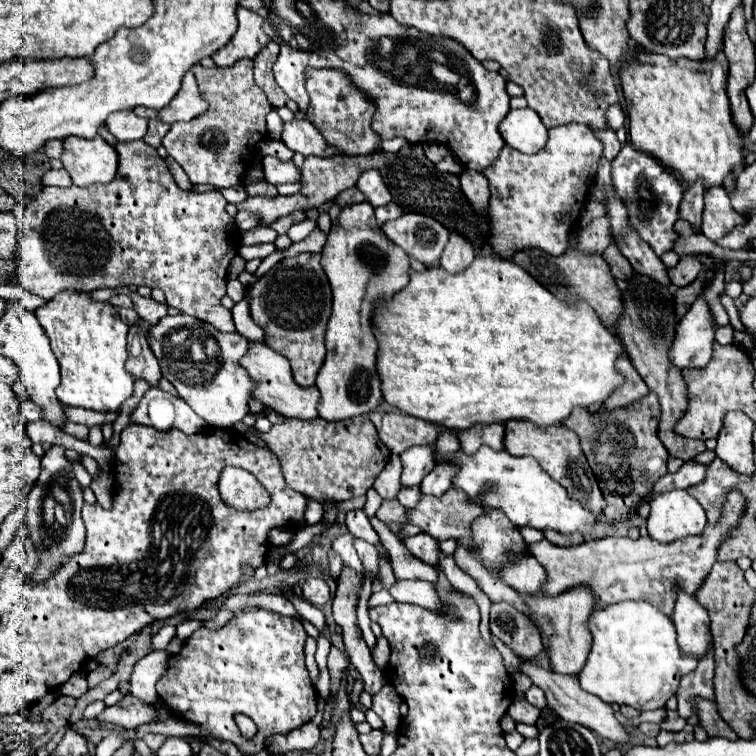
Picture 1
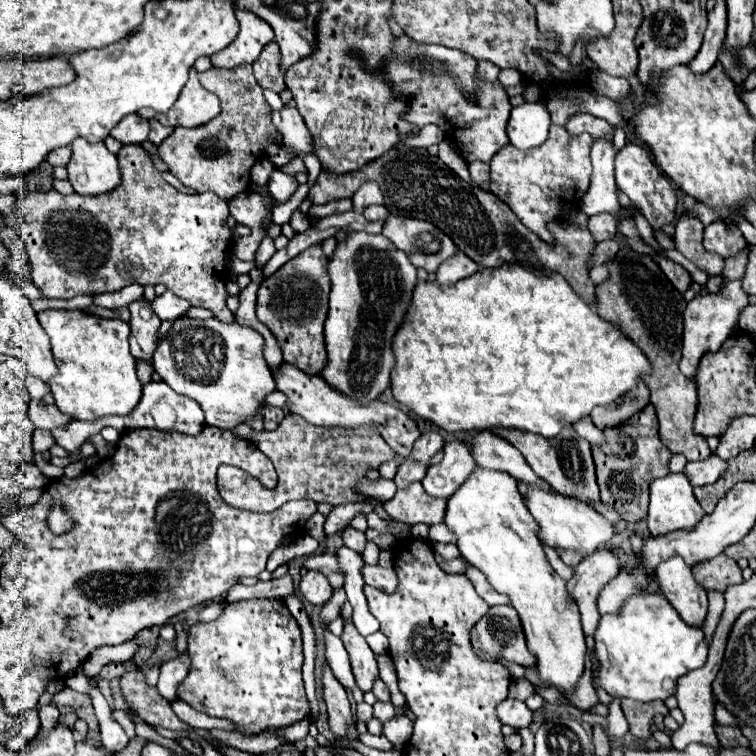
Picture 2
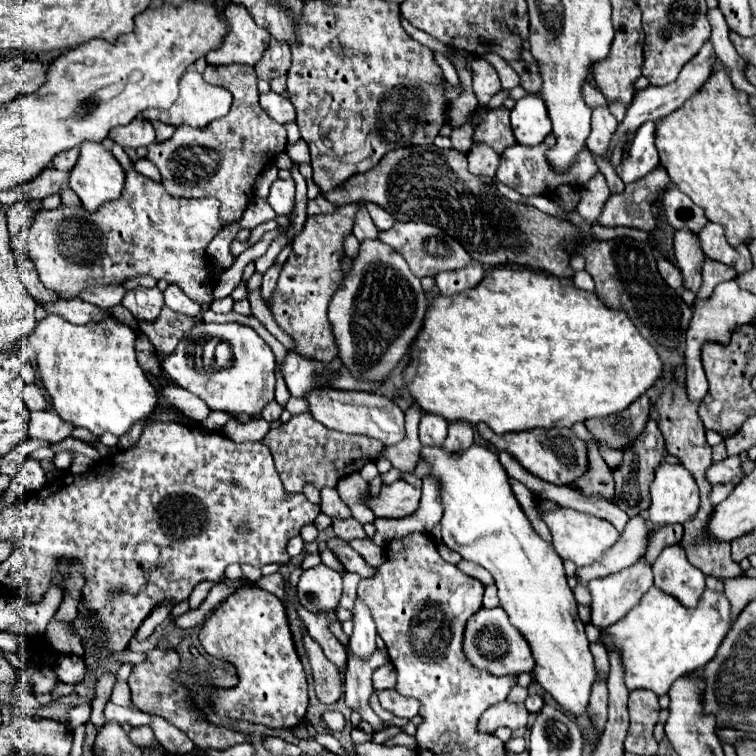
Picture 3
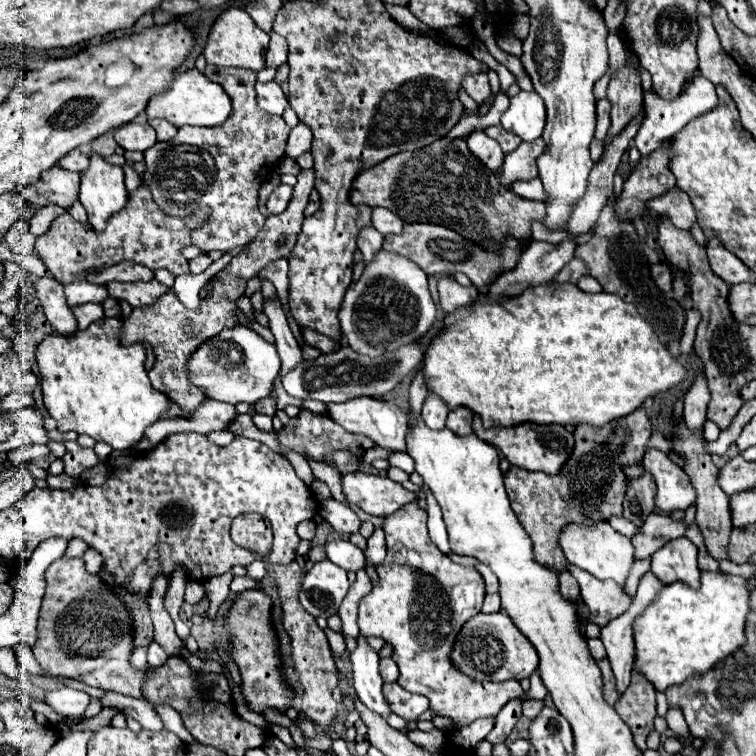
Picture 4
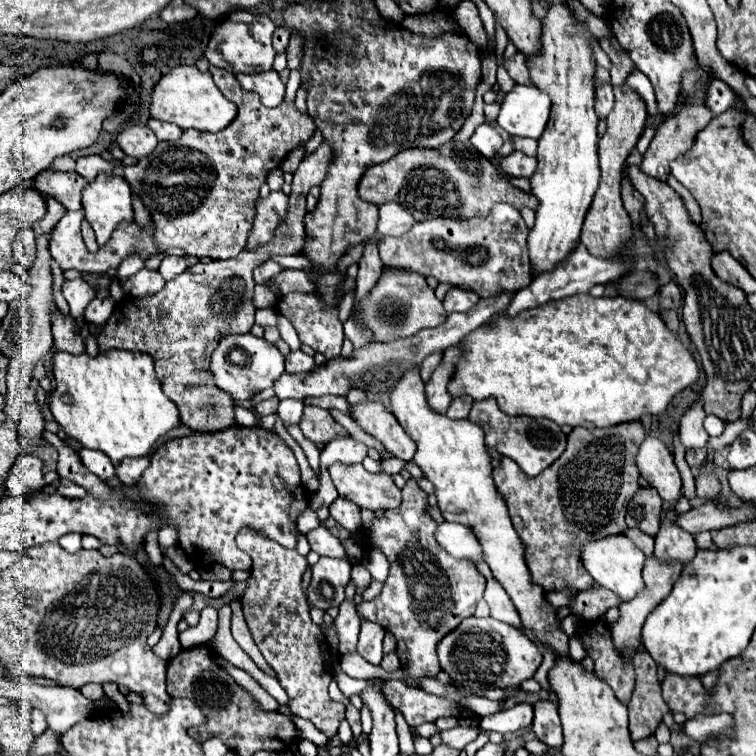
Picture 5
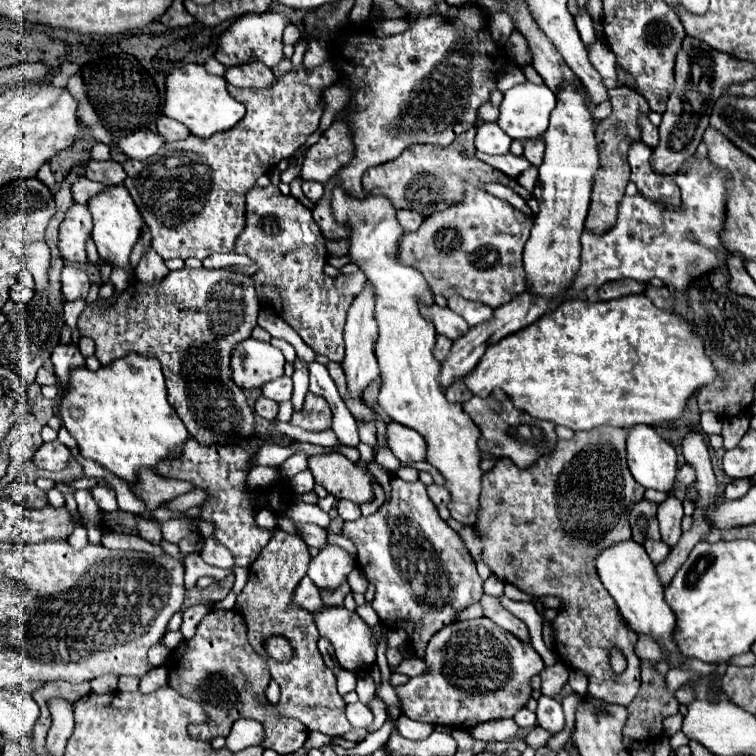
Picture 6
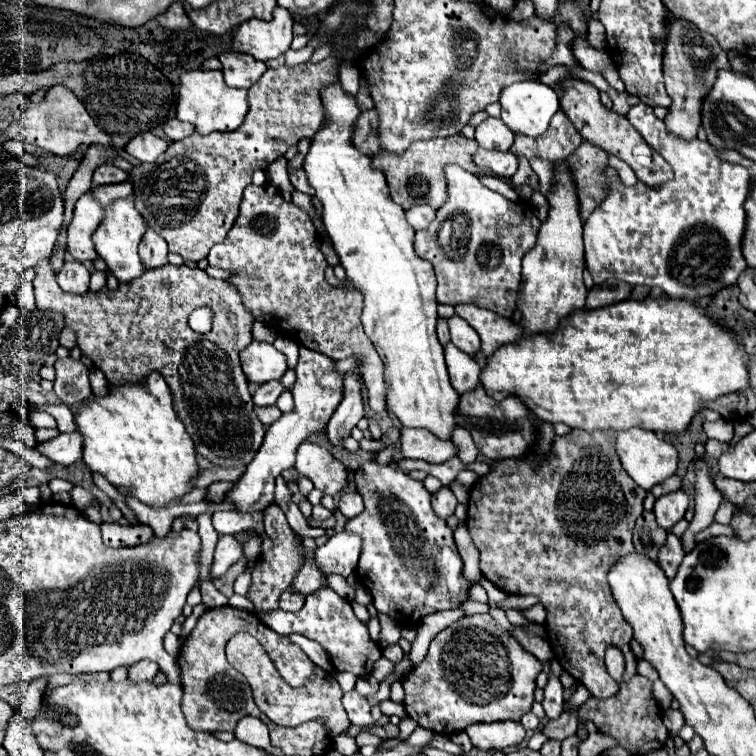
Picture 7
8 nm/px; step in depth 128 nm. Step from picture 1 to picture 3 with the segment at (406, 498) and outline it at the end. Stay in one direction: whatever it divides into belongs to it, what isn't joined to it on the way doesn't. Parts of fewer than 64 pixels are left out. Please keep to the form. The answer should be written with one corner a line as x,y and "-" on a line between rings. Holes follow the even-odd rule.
414,404
406,412
406,438
400,444
390,446
388,452
382,454
382,458
388,458
392,466
402,474
402,478
414,486
422,484
422,480
414,476
414,468
420,460
420,448
422,448
418,440
418,420
420,420
420,408

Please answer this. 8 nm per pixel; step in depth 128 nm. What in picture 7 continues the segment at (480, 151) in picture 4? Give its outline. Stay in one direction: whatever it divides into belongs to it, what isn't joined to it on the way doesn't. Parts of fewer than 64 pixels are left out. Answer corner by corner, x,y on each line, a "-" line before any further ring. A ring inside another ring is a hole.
488,118
476,126
476,140
486,150
508,152
514,144
514,132
500,118

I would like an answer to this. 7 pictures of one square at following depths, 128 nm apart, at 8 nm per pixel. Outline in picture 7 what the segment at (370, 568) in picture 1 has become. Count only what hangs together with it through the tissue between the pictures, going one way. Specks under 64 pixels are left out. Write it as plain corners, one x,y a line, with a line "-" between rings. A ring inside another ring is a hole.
344,490
340,494
340,502
338,502
338,508
340,512
346,516
346,518
354,518
358,516
362,510
364,510
364,502
362,502
362,496
356,492
356,490

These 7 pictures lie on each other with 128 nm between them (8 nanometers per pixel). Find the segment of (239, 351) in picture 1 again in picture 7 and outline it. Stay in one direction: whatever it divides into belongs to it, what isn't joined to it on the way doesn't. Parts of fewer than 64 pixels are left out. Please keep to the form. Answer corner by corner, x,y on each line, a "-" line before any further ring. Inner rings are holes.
250,342
240,352
240,364
248,382
256,384
278,380
286,372
286,356
268,342

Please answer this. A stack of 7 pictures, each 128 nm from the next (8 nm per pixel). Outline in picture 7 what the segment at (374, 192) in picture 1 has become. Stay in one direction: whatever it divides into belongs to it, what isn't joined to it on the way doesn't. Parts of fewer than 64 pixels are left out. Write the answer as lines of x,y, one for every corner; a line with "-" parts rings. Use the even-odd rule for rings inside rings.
358,360
356,368
352,372
344,374
344,398
326,426
326,436
336,448
342,448
340,442
344,438
348,438
350,430
356,426
356,422
360,418
364,418
362,388
364,388
364,378
362,378
360,360

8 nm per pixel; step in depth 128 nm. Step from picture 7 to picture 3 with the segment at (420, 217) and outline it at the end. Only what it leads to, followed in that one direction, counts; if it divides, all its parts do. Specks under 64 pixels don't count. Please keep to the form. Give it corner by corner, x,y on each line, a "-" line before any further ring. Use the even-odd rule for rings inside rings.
368,202
366,208
368,208
368,212
370,212
370,216
372,216
372,220
374,220
374,224
376,224
378,228
390,228
390,226
394,224
394,218
392,218
384,208
380,208
378,204

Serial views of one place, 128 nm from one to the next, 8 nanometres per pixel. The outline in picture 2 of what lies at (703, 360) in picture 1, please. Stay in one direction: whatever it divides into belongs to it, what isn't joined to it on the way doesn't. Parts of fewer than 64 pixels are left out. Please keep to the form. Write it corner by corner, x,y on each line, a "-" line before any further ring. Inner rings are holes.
738,280
728,282
726,288
718,294
698,294
692,302
688,302
684,310
684,334
682,334
682,358
678,362
680,372
688,378
694,378
698,362
704,354
716,352
722,342
730,336
730,330
738,324
738,312
748,306
748,296
742,290

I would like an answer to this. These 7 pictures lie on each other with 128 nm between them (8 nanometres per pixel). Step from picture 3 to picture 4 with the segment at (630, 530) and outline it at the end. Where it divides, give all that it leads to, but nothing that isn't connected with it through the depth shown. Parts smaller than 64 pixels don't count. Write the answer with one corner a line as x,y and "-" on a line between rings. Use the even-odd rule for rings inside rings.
652,514
644,520
644,524
638,528
638,532
630,538
634,546
634,558
650,558
662,544
684,536
686,534
686,524
684,522
674,522
666,514

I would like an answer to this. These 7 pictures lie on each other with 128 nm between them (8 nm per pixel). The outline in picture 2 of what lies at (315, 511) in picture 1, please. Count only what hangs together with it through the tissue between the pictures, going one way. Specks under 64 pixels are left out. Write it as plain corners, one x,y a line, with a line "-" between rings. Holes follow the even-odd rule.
316,512
306,522
305,528
307,534
310,534
310,536
318,540
318,542
321,542
326,538
323,530
325,520
326,517
324,515
320,514
320,512

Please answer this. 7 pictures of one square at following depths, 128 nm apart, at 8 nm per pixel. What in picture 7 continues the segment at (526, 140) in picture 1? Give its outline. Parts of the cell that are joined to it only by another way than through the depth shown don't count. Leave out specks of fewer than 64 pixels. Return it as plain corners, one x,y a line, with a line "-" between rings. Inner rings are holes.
538,80
510,84
504,88
500,104
502,122
514,134
526,136
542,134
548,128
554,112
560,108
558,94

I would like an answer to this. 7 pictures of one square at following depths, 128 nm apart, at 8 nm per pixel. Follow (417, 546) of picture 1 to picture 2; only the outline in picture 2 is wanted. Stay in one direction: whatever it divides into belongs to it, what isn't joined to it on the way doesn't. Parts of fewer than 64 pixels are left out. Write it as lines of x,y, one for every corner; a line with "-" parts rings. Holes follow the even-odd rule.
432,548
432,552
434,552
434,558
436,558
436,562
438,562
438,566
444,570
444,572
452,572
452,574
462,574
464,572
464,568
468,566
464,560
460,560
460,558
454,558
454,560
444,560
434,548

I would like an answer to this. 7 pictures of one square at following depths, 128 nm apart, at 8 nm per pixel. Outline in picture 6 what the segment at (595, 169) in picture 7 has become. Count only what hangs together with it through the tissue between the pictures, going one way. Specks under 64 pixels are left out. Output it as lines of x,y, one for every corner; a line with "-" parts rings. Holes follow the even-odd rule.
618,86
610,90
610,104
612,104
612,114
596,124
596,140
600,146
600,168
596,172
594,180
594,190
592,190
592,202
590,202
590,212
586,218
586,230
588,232
606,232
616,224
618,216
618,204
624,196
624,188
630,180
628,172
628,148
632,140
640,140
640,124
638,116
648,116
650,108
648,102
644,100
642,94
632,92
628,86

